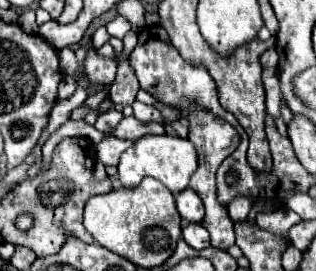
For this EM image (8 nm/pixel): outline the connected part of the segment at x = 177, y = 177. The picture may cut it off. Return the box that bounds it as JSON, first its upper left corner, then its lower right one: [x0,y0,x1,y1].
[118,134,198,196]

